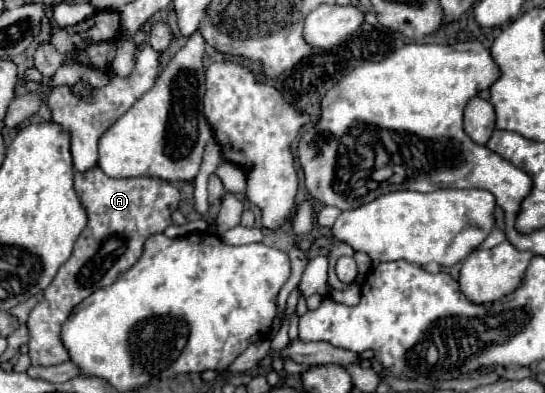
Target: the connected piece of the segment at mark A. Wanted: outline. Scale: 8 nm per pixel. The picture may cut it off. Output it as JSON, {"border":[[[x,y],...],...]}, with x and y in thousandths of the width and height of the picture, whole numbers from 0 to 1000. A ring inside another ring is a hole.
{"border":[[[182,422],[138,438],[138,483],[160,534],[160,575],[138,616],[130,656],[108,682],[97,718],[83,733],[83,758],[72,768],[53,809],[53,911],[61,931],[101,931],[127,916],[112,870],[112,830],[130,789],[174,738],[207,723],[233,692],[259,651],[262,621],[273,601],[299,590],[314,570],[314,545],[328,519],[328,483],[306,458],[255,448],[255,453],[204,453]]]}

